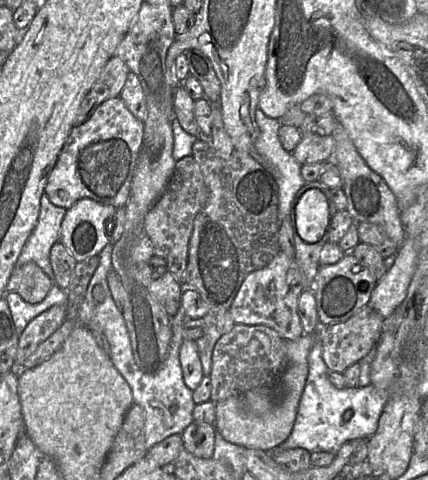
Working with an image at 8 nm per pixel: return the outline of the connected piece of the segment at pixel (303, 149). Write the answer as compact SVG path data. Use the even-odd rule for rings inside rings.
M302 134L300 142L291 153L301 165L304 165L329 161L334 148L332 134L326 136Z

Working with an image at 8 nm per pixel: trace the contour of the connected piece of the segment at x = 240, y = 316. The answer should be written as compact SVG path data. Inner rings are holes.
M280 251L267 266L246 276L229 308L229 312L236 324L264 325L275 330L285 340L295 340L304 334L298 314L298 300L305 289L306 280L295 258L288 257Z

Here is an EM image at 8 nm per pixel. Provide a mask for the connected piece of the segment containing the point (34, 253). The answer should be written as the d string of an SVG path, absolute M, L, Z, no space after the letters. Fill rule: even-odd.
M42 193L37 223L16 261L6 285L6 293L17 291L21 268L28 262L36 263L54 284L55 275L50 264L50 250L54 243L60 241L60 227L66 211L67 209L54 205L46 193Z

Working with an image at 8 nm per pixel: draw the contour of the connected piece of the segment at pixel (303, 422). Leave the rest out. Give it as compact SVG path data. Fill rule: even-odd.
M318 339L308 355L308 375L292 431L276 449L303 448L310 453L324 451L336 455L342 445L349 440L369 439L377 430L383 408L393 391L394 385L387 389L378 389L372 384L365 387L336 388L328 377L323 347ZM347 410L352 410L353 413L345 422L342 415Z

